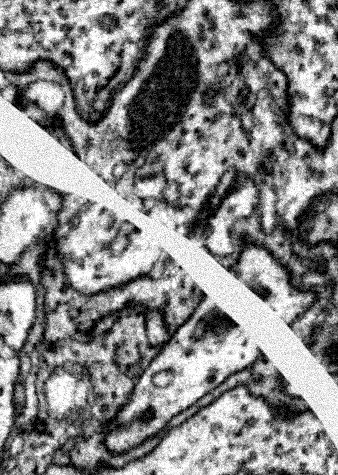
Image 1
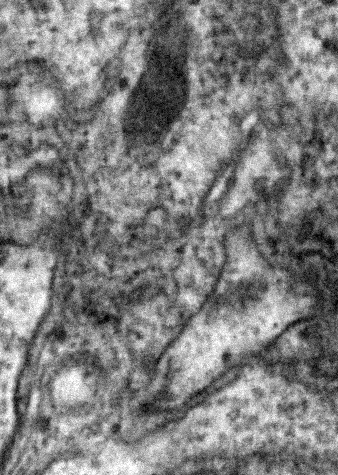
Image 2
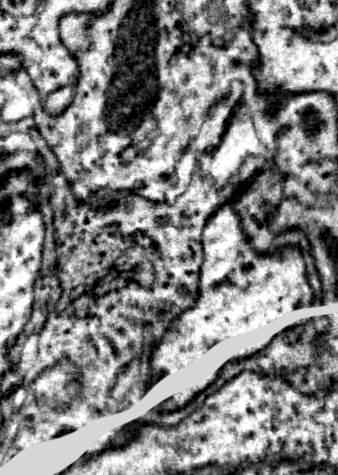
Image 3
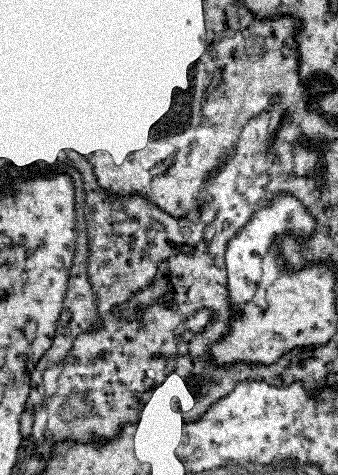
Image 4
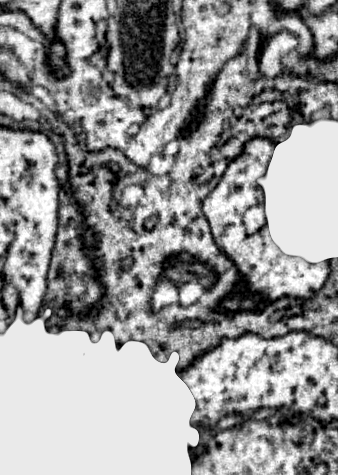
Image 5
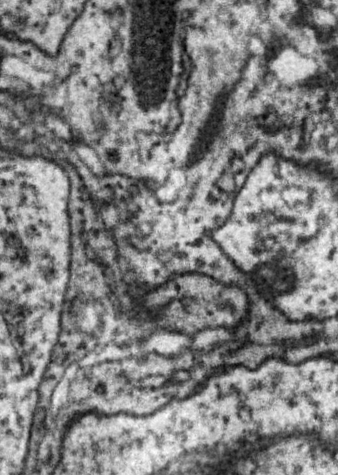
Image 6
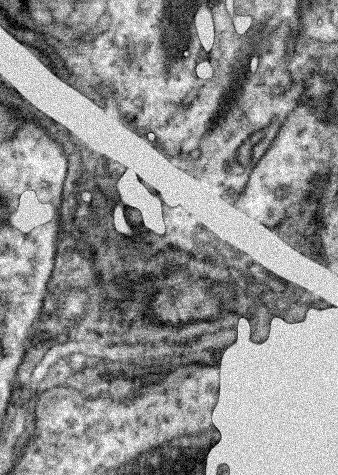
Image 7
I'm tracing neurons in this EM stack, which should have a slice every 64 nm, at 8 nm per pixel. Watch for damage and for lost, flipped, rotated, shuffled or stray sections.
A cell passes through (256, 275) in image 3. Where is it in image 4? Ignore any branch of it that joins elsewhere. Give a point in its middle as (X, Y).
(301, 311)

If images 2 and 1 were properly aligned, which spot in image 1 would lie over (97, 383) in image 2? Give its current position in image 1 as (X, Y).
(87, 394)

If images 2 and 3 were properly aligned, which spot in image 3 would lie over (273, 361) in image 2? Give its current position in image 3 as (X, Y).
(264, 373)

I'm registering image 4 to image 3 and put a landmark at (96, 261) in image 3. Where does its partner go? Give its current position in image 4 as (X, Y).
(123, 289)

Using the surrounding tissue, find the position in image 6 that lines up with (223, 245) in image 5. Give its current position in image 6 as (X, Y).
(237, 275)

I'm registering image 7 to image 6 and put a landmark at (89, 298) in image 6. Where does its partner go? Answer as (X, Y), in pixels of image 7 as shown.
(73, 286)

